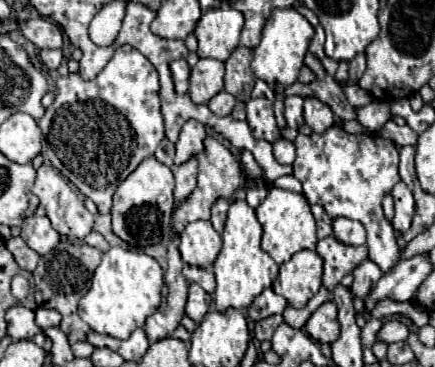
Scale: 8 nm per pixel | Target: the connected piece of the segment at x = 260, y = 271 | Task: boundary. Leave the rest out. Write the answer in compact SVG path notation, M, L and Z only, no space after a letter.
M237 199L229 207L229 215L225 221L225 229L221 233L223 247L217 259L213 261L213 273L217 279L217 291L215 291L215 307L217 311L227 311L229 307L245 311L253 299L267 287L273 285L279 265L261 249L261 223L255 217L255 209L247 205L245 199Z

